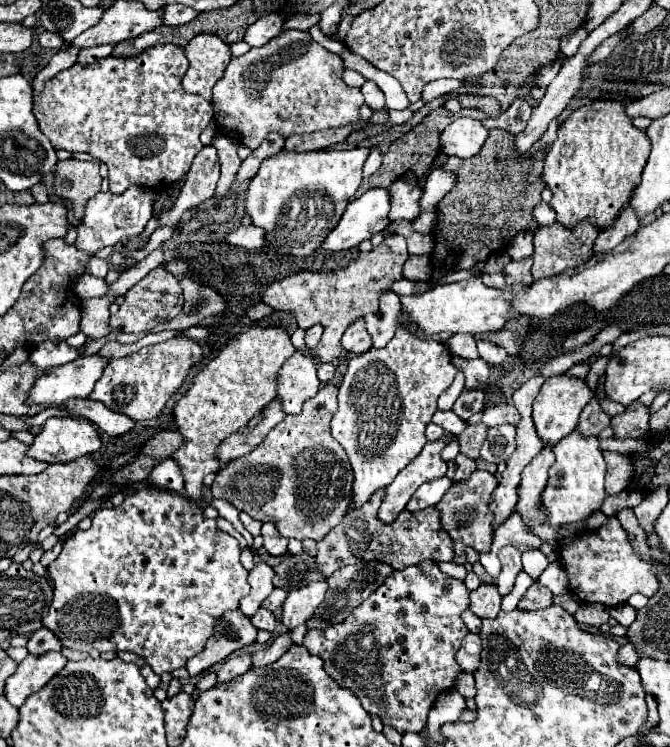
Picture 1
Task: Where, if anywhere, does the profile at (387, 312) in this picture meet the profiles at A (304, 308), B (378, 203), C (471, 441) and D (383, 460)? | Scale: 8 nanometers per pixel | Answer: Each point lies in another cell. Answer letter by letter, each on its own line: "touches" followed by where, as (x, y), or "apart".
A: touches (377, 303)
B: apart
C: apart
D: touches (393, 335)

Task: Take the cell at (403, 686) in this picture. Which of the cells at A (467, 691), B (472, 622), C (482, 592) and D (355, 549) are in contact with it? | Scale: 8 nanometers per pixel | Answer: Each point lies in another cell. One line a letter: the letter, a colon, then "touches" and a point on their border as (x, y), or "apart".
A: touches (455, 679)
B: touches (462, 619)
C: touches (469, 599)
D: touches (416, 564)

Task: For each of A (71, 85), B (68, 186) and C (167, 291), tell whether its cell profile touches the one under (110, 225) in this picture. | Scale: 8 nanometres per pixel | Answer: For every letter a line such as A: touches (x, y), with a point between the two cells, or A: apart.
A: touches (131, 185)
B: touches (86, 204)
C: apart

